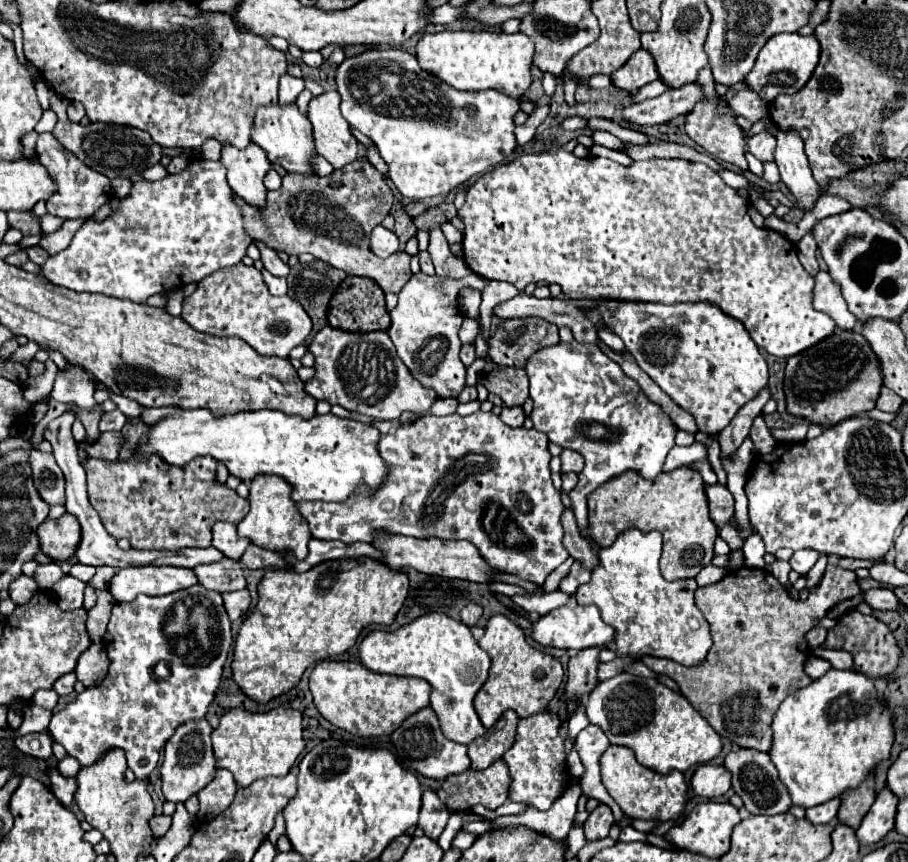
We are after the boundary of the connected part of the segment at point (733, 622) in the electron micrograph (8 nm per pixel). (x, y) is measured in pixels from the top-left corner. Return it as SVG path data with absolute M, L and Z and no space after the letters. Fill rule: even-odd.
M827 565L821 581L809 589L805 601L795 601L771 573L765 573L765 569L743 567L695 591L695 603L709 621L713 637L713 647L705 661L697 667L683 667L653 655L641 661L655 673L669 675L721 737L739 747L769 751L775 711L789 693L811 683L803 671L803 661L809 655L809 645L805 645L803 639L805 633L813 629L815 619L825 617L827 609L835 603L859 593L857 575L837 565Z

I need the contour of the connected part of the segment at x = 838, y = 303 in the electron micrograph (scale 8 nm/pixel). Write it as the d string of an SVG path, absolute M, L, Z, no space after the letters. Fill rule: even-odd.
M819 271L815 275L815 289L813 289L813 307L827 313L839 329L853 329L857 317L847 309L845 299L841 295L841 287L833 285L827 271Z

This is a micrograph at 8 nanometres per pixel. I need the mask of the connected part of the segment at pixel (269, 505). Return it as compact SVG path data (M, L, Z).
M257 475L249 485L249 503L251 509L247 517L237 525L239 537L251 539L255 545L271 549L271 551L293 551L297 559L307 555L307 543L311 539L311 531L307 521L297 511L295 501L291 499L293 487L283 477L273 475Z

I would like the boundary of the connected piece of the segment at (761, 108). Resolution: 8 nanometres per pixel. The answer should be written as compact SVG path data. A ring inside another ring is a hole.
M747 89L745 91L739 91L731 101L729 101L733 113L737 115L743 115L745 119L749 119L751 123L755 123L757 119L761 119L763 115L767 115L769 111L769 105L765 105L765 101L761 101L761 97L757 97L755 93L749 93Z

